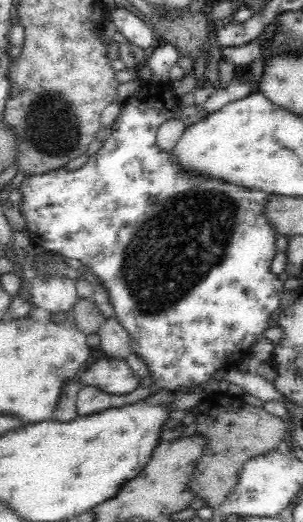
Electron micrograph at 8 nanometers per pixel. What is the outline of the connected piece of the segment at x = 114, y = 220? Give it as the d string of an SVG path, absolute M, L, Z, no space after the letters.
M142 88L136 92L132 98L128 97L128 102L122 106L122 112L118 120L112 125L112 132L108 140L104 141L104 146L100 152L96 152L92 158L89 158L87 164L80 169L70 170L65 166L41 175L32 175L19 180L16 184L22 194L21 214L28 223L27 232L29 241L33 246L43 246L50 252L60 254L66 258L79 260L82 265L86 265L89 271L96 275L96 280L106 289L108 300L114 308L114 317L118 323L128 331L132 340L133 354L146 363L149 374L152 379L152 385L160 390L169 392L180 392L190 390L192 386L203 385L212 379L217 370L235 368L246 358L248 350L261 341L264 331L268 328L268 320L275 316L279 311L280 298L284 292L283 282L280 282L278 276L274 275L271 268L271 262L277 254L275 241L277 232L273 230L272 224L265 218L265 207L269 202L269 194L266 191L248 190L240 188L231 183L222 182L219 179L208 179L202 175L194 175L190 171L181 170L177 166L176 159L172 158L172 152L158 151L156 147L156 130L160 124L170 120L170 118L179 118L186 126L193 125L194 122L206 118L204 108L190 106L184 108L182 104L166 104L154 96L148 94L148 88Z

